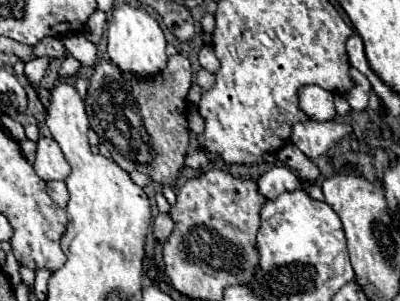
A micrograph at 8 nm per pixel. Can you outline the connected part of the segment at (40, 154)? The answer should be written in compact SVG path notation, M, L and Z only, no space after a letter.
M40 137L36 145L38 145L38 151L36 151L34 169L38 177L42 177L44 181L66 179L70 175L70 165L66 163L58 143L54 143L54 139L50 137Z

